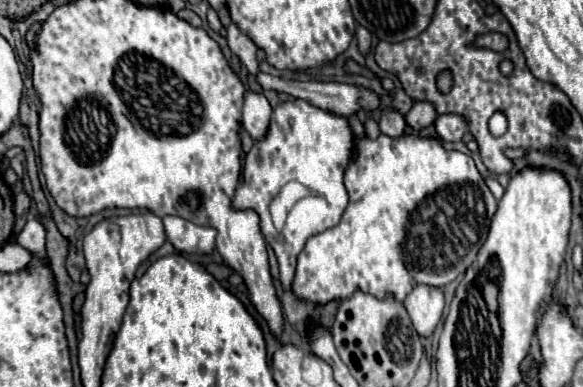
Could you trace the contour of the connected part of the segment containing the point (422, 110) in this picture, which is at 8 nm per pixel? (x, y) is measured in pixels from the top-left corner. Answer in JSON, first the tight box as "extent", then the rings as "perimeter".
{"extent":[404,103,436,131],"perimeter":[[[414,103],[404,119],[406,119],[408,127],[412,127],[414,131],[420,131],[420,129],[434,123],[436,109],[434,109],[432,103]]]}

